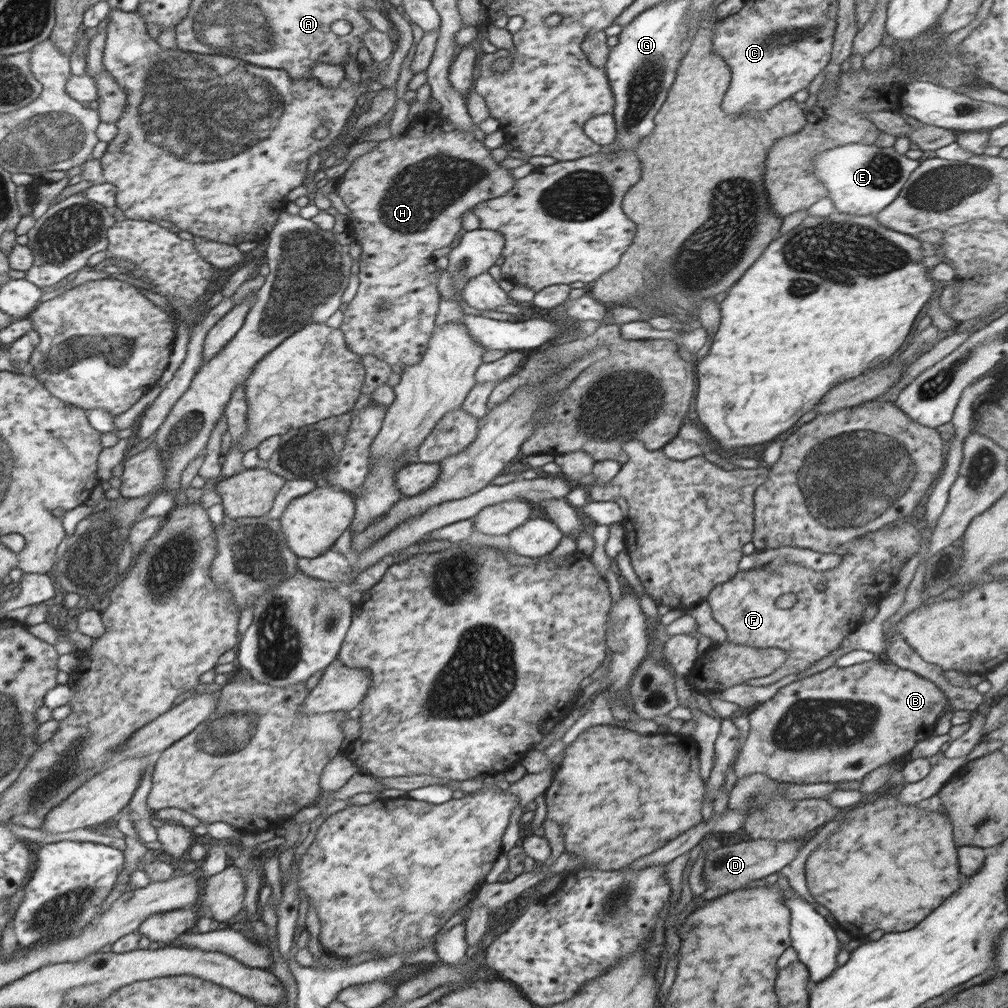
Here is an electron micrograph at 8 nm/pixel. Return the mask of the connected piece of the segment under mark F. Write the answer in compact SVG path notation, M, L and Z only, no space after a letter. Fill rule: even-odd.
M909 518L898 519L847 545L848 553L832 570L812 570L797 564L787 564L779 570L738 570L730 580L715 586L706 600L713 619L726 630L727 642L756 648L776 647L787 654L784 664L776 672L745 683L768 686L788 675L803 672L836 650L844 637L863 623L866 606L878 604L888 596L897 574L908 558L917 554L922 539L920 532L909 523ZM819 582L825 582L824 591L816 589ZM790 592L796 594L797 602L788 609L778 608L776 600Z

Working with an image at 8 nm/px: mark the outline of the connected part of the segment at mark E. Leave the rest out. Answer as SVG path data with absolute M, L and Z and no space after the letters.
M852 143L818 153L813 162L813 175L824 183L828 197L839 213L866 216L877 214L892 204L919 164L918 159L899 154L894 147Z

